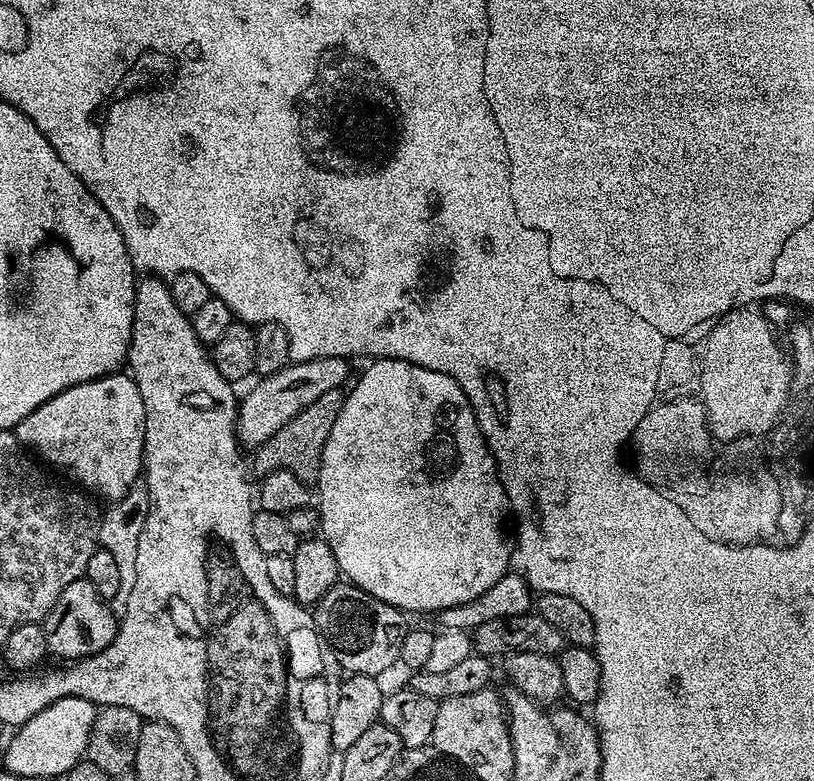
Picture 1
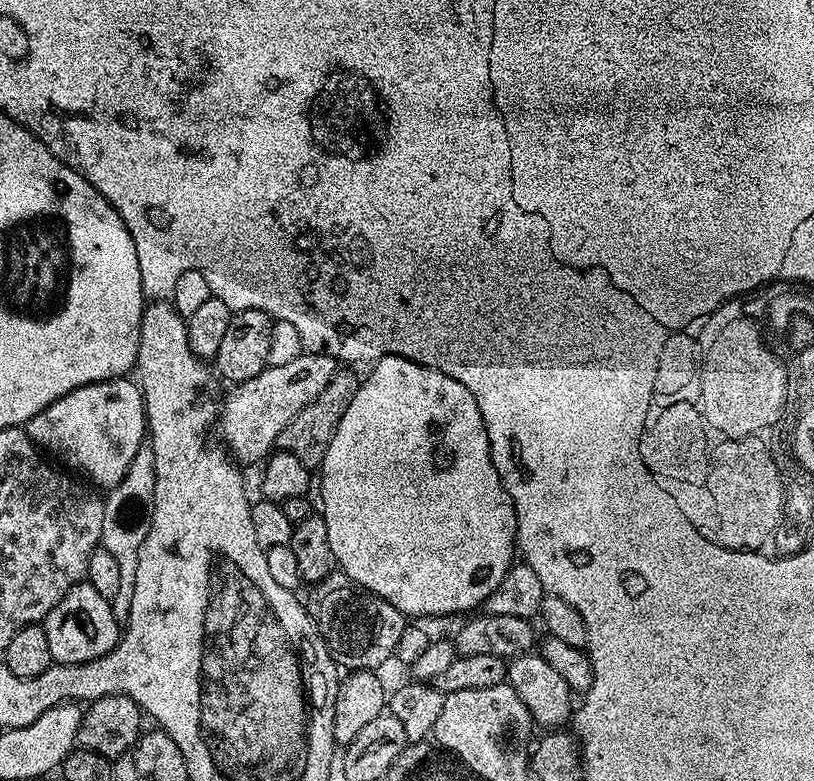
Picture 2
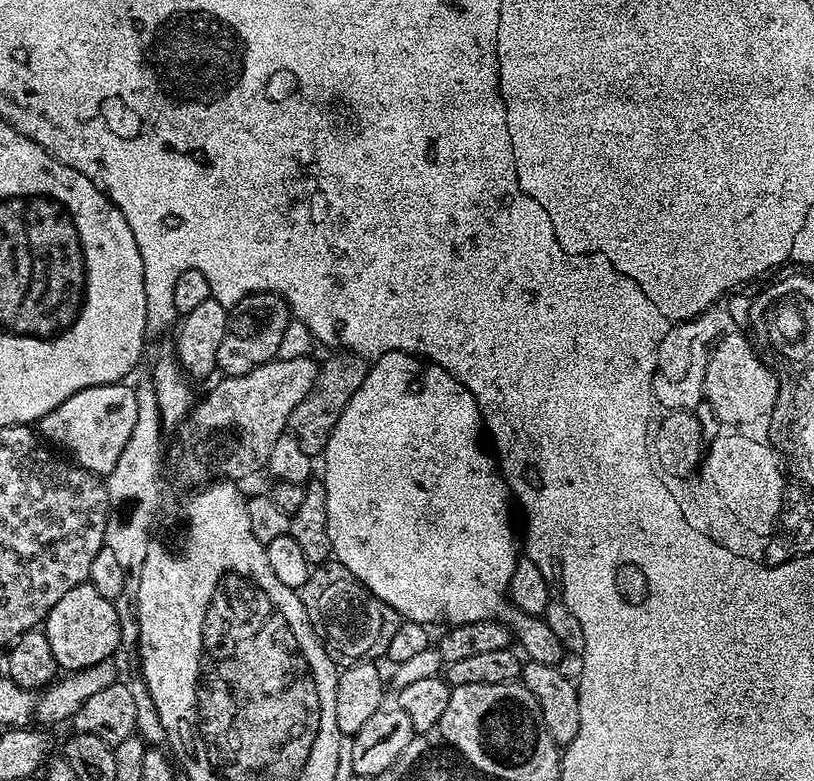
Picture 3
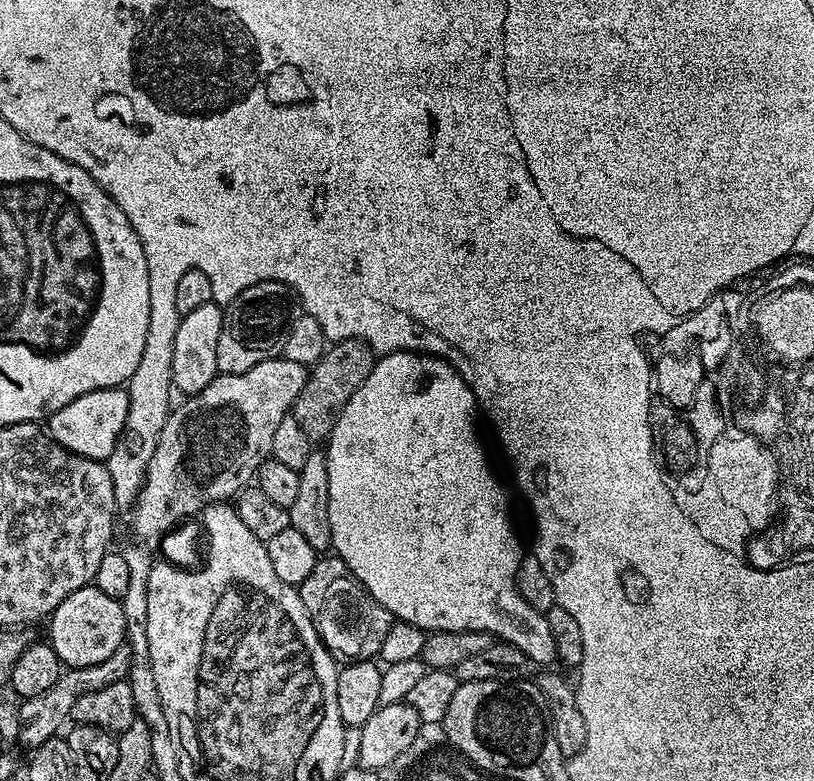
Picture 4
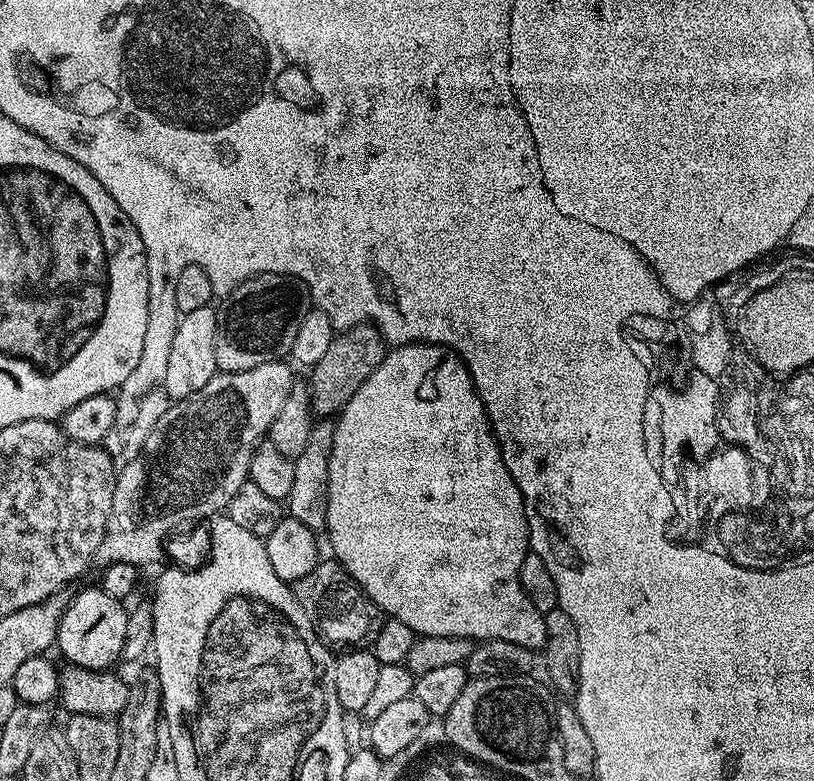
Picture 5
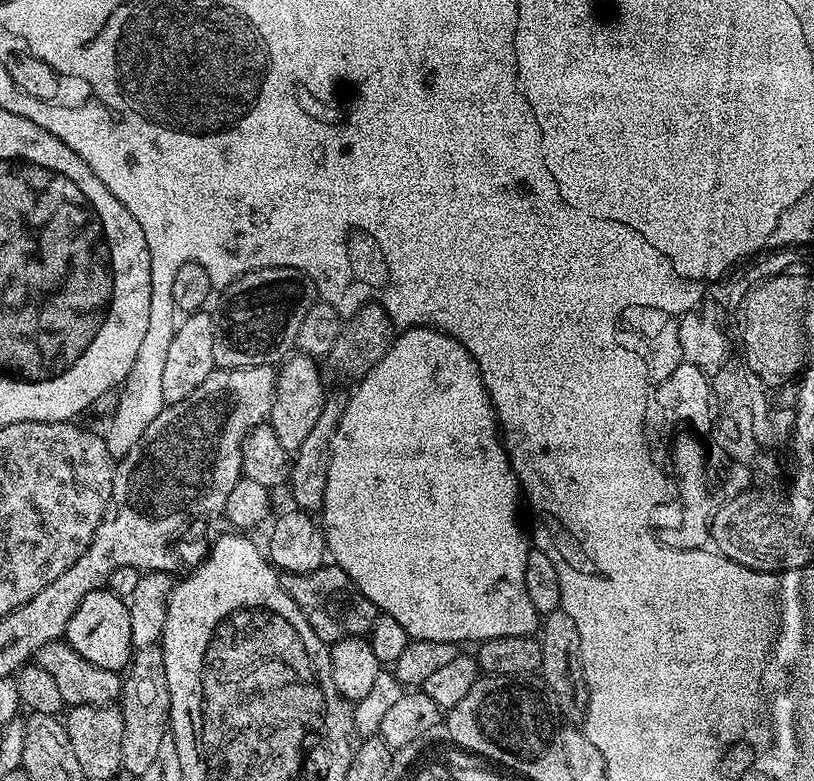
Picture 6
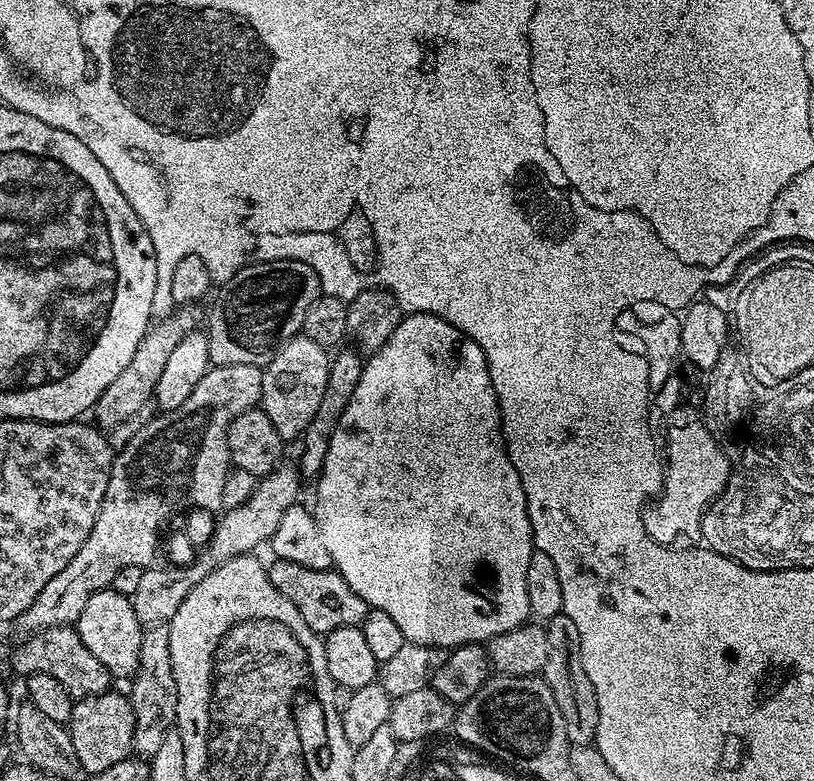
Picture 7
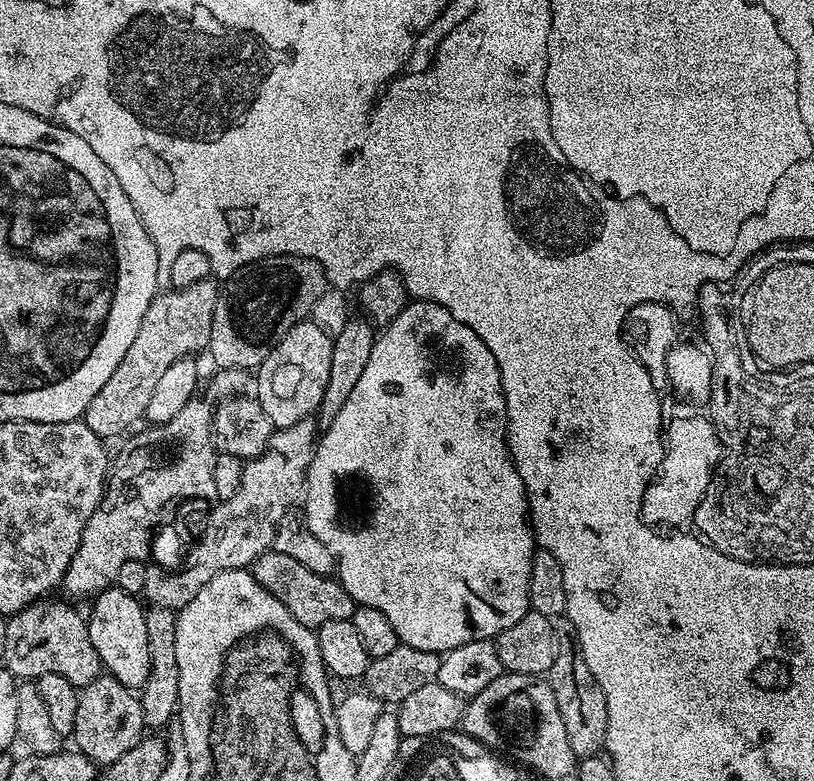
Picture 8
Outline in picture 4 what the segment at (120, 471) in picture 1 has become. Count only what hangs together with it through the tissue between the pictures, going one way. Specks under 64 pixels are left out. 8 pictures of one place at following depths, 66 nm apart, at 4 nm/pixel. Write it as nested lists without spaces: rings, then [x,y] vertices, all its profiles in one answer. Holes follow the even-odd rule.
[[[123,387],[103,388],[82,394],[82,398],[74,398],[70,406],[62,406],[62,410],[47,417],[46,431],[55,444],[61,444],[74,454],[91,460],[107,461],[126,426],[127,413],[127,391]]]

